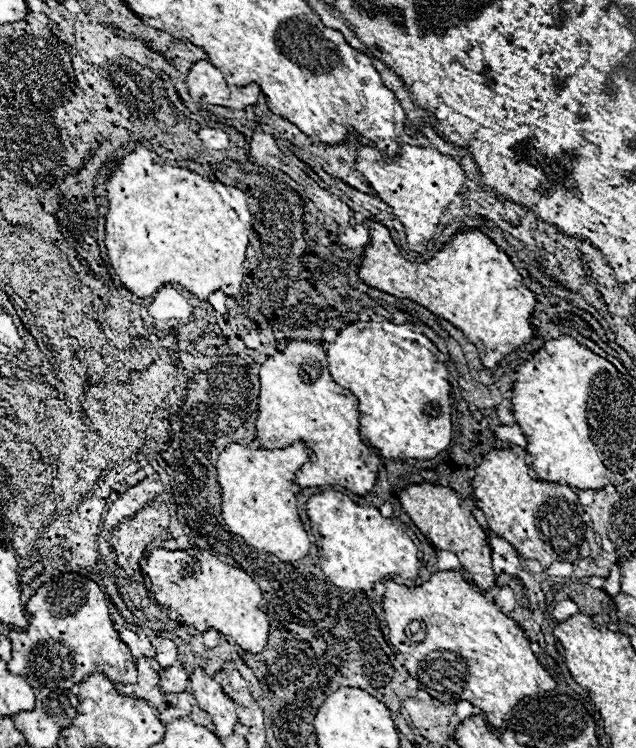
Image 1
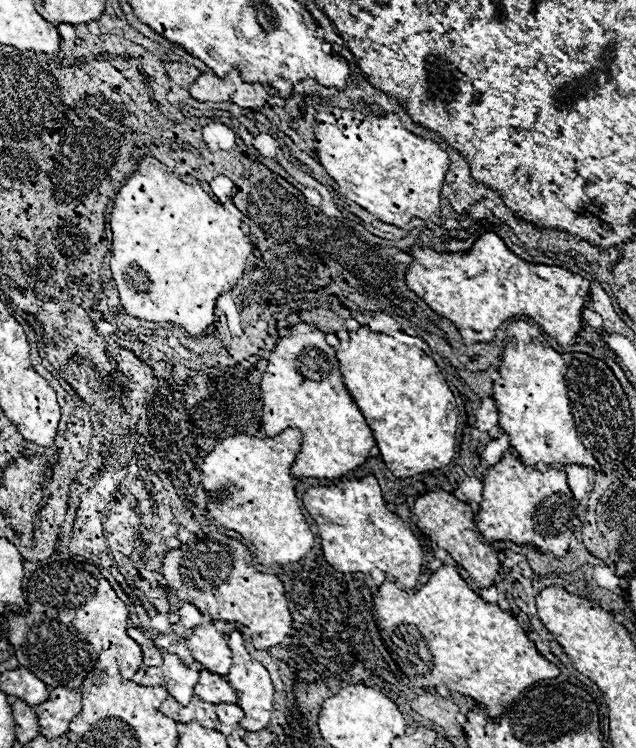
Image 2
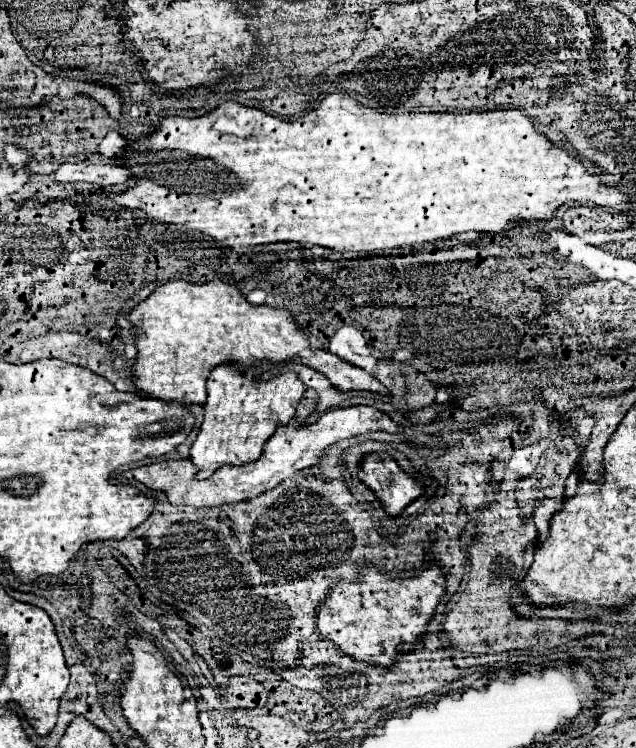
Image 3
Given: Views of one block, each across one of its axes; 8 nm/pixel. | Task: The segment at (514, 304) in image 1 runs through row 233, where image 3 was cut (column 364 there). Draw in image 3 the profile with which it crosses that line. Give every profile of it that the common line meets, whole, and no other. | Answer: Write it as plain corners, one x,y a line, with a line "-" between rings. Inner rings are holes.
320,350
318,358
312,360
302,360
306,366
322,372
324,376
328,376
328,380
332,382
332,386
336,386
338,390
370,390
370,392
378,392
378,394
390,394
388,388
384,384
380,384
374,376
370,376
366,370
348,364
346,360
332,356
330,352
-
370,454
362,460
360,480
370,486
380,498
382,506
390,516
398,516
406,504
422,494
422,486
406,476
400,466
386,454
386,464
382,456

